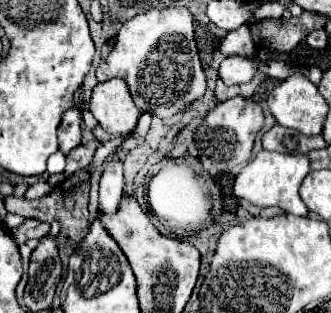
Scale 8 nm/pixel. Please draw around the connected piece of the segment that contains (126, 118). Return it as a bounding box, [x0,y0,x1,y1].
[89,78,141,136]

